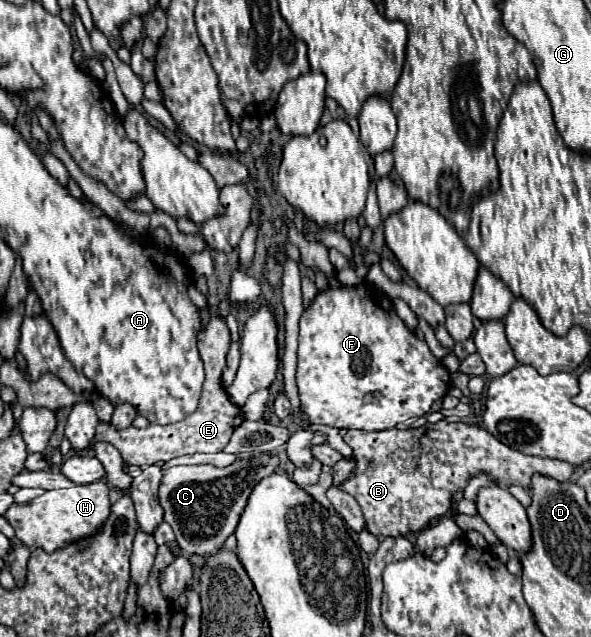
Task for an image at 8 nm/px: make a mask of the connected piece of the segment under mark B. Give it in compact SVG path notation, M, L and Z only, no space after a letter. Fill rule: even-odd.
M463 421L449 423L425 423L419 429L399 431L347 431L345 443L359 453L355 457L353 475L339 483L343 491L353 495L367 519L367 531L375 537L395 537L423 531L435 519L447 515L451 497L463 491L467 483L479 475L489 475L497 485L519 485L531 489L531 477L535 473L553 477L557 481L569 481L575 467L559 459L543 459L519 453L495 439L487 429L479 425L465 425Z

